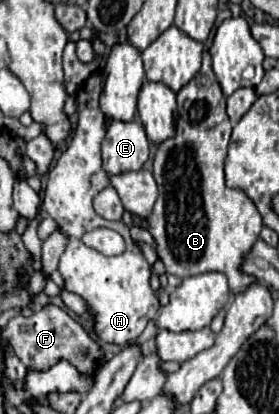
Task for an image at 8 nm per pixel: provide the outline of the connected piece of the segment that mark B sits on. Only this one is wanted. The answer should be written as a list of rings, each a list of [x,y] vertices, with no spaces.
[[[207,50],[203,52],[203,66],[197,72],[197,76],[177,94],[177,112],[179,118],[177,118],[175,138],[163,142],[157,148],[155,162],[153,162],[153,176],[159,186],[159,198],[147,224],[151,236],[155,238],[155,252],[159,260],[165,264],[165,270],[169,274],[187,278],[203,272],[223,272],[229,280],[229,290],[233,294],[241,294],[251,284],[257,282],[255,276],[241,272],[241,266],[247,254],[251,252],[251,248],[255,246],[255,242],[259,240],[263,222],[255,204],[241,190],[229,188],[227,192],[225,186],[223,160],[227,156],[227,144],[231,138],[231,122],[229,116],[225,114],[225,96],[211,68],[211,56]]]

